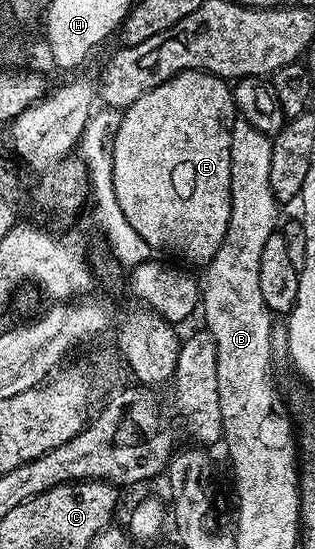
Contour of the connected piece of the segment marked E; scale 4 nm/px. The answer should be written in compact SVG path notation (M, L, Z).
M182 72L149 90L149 94L141 94L137 102L133 102L120 115L117 126L117 138L113 140L113 190L117 194L117 206L121 206L121 214L125 214L125 222L145 238L145 242L156 253L168 252L171 257L188 265L200 264L206 266L211 263L221 242L225 238L225 230L229 226L229 210L231 209L231 191L229 190L229 138L233 130L233 122L237 119L233 88L222 76L215 76L211 72Z

